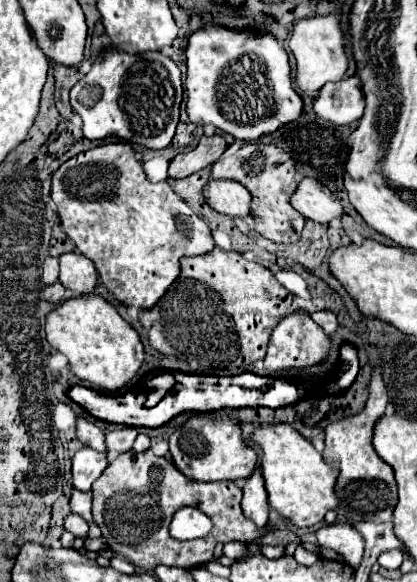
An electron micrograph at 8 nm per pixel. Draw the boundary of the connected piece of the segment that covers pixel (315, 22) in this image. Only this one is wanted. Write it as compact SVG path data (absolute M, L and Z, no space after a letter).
M314 16L300 20L294 24L294 30L288 38L288 48L292 50L296 58L296 76L294 82L298 90L310 90L316 92L320 90L326 82L336 82L346 74L348 68L348 58L344 52L344 38L340 30L338 16Z

